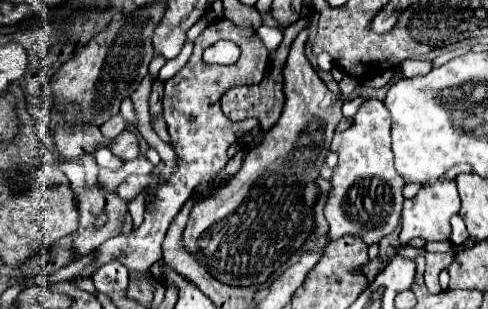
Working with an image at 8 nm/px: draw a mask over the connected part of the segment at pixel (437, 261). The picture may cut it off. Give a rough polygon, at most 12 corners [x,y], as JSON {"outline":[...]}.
{"outline":[[426,253],[424,281],[440,293],[438,275],[454,259],[454,253]]}

